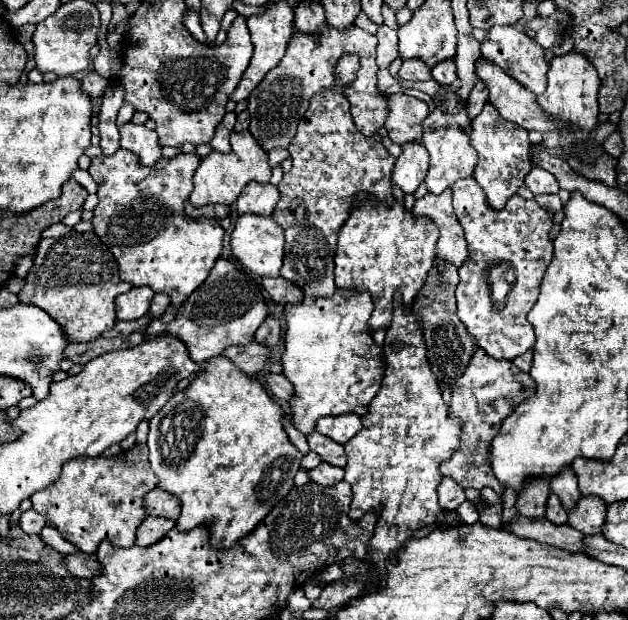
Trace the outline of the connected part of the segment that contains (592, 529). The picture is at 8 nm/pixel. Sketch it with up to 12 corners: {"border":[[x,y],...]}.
{"border":[[582,497],[568,525],[584,535],[600,535],[606,505],[600,497]]}

